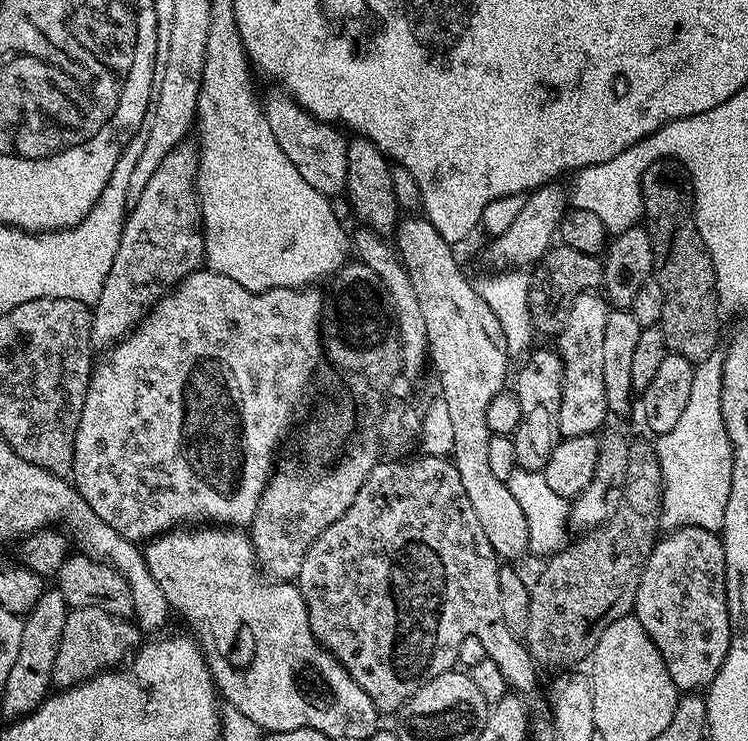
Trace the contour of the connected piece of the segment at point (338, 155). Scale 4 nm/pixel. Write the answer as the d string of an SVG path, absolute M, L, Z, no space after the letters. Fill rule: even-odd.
M276 90L272 97L263 101L264 116L270 122L270 130L274 130L274 138L278 138L278 146L282 146L282 154L294 162L298 174L309 186L314 186L318 194L329 198L343 197L346 192L346 170L348 159L346 150L348 140L339 127L311 116L304 107L293 100L287 92Z

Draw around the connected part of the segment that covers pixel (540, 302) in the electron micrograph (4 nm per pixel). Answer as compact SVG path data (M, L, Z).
M561 243L548 249L548 253L535 265L534 271L528 285L530 318L533 329L537 333L545 332L549 338L559 336L577 298L583 292L599 289L604 283L604 266L600 256L582 254L582 250L574 250Z

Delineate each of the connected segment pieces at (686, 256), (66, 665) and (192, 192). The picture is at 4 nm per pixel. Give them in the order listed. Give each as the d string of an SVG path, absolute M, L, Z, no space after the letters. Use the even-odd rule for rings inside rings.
M665 158L654 162L654 166L642 174L642 220L654 246L654 279L662 286L664 295L658 326L666 336L668 351L686 358L695 366L710 359L717 351L722 309L716 299L714 262L702 242L702 234L698 234L692 193L685 189L683 192L676 185L687 185L689 180L688 173L677 161Z
M94 606L71 609L66 627L62 630L58 654L54 658L52 683L60 690L73 688L75 684L83 684L101 672L115 669L135 653L141 640L141 629L131 619L115 616Z
M188 143L176 144L174 150L162 158L162 166L158 166L154 178L146 182L146 190L135 197L127 213L109 276L102 287L101 297L91 309L93 349L107 350L123 340L169 290L205 263L204 221L200 218L200 199L196 197L196 171L200 165L200 154L195 143Z

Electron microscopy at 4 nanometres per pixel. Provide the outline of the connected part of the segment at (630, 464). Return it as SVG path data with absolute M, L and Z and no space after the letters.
M633 439L628 445L628 461L626 462L626 486L622 490L622 498L616 507L616 513L605 523L601 524L589 531L588 536L581 544L576 542L569 543L567 548L556 555L547 557L544 569L536 576L536 581L531 581L528 593L530 594L530 618L526 622L526 634L523 636L523 643L528 649L528 653L536 661L537 665L548 668L568 668L571 664L576 664L579 660L587 661L591 657L595 647L598 646L598 640L602 636L602 632L606 630L612 622L615 622L623 616L629 615L636 607L636 595L638 594L638 586L642 582L642 570L646 566L646 562L650 558L653 546L656 545L658 539L658 529L660 528L660 503L664 497L664 479L662 478L662 468L658 462L655 443L644 440Z

